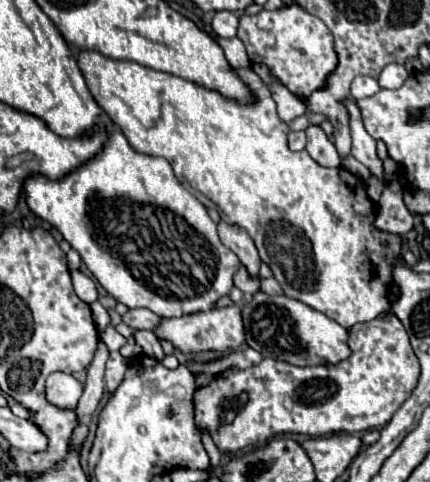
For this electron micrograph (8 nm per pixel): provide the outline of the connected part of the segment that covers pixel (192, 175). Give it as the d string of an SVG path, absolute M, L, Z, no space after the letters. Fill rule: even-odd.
M92 50L78 54L78 66L98 106L124 132L134 150L166 158L178 180L190 186L206 208L216 209L221 220L228 224L246 228L262 262L272 268L286 296L324 312L346 330L390 310L386 290L392 284L392 262L400 254L400 236L380 232L372 226L376 206L366 196L362 178L344 168L322 168L306 150L292 152L288 148L288 126L276 114L270 88L252 68L238 70L240 80L254 96L254 102L242 104L180 76L158 72L136 62L112 60Z

